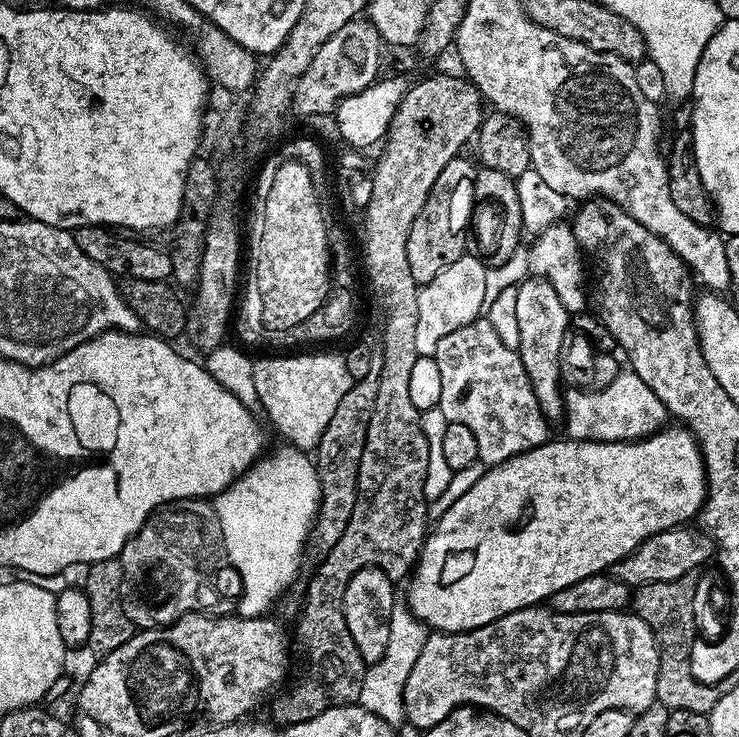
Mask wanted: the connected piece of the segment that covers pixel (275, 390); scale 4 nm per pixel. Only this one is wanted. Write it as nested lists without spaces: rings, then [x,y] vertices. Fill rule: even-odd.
[[[339,351],[316,352],[313,356],[264,356],[254,363],[254,386],[258,390],[259,407],[264,408],[269,422],[288,439],[285,441],[301,450],[315,449],[338,402],[352,384]]]

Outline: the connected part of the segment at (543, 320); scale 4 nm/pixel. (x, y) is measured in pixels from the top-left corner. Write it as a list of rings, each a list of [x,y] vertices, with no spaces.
[[[533,276],[526,277],[516,288],[515,313],[519,332],[517,352],[522,358],[523,366],[526,367],[527,377],[534,386],[539,408],[549,420],[561,419],[564,410],[561,358],[566,335],[570,330],[570,314],[559,301],[558,294],[551,284],[545,279]]]

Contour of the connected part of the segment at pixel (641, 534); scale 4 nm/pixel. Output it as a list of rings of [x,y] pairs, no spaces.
[[[665,426],[652,436],[645,436],[642,440],[619,440],[618,442],[602,442],[601,440],[570,440],[567,438],[549,439],[548,443],[538,446],[529,452],[518,454],[501,464],[491,465],[450,506],[450,510],[443,512],[435,521],[436,529],[429,531],[420,547],[420,555],[416,567],[411,573],[408,584],[407,607],[429,629],[438,632],[469,632],[478,626],[486,626],[498,618],[523,608],[543,605],[551,601],[558,590],[566,590],[566,586],[574,586],[574,582],[582,582],[582,578],[590,578],[599,572],[608,572],[626,554],[630,554],[646,538],[671,528],[687,525],[692,515],[699,513],[704,506],[706,495],[706,481],[704,478],[704,459],[700,457],[700,445],[696,443],[691,432],[683,426]]]

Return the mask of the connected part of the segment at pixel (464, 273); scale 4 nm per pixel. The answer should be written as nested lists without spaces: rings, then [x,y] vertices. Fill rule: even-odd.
[[[466,254],[446,266],[438,278],[423,285],[418,294],[418,326],[414,342],[418,346],[420,356],[435,356],[438,342],[446,338],[446,334],[454,334],[458,326],[466,326],[470,322],[481,319],[482,302],[486,293],[486,274],[488,269],[475,254]]]

